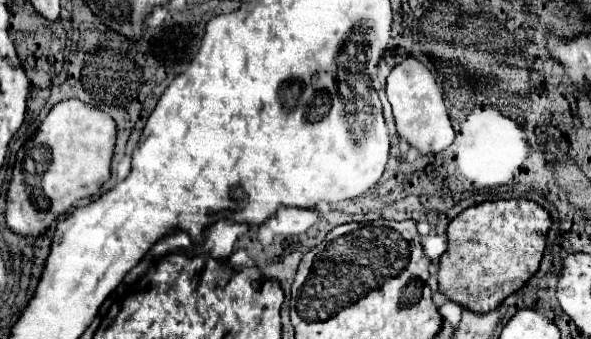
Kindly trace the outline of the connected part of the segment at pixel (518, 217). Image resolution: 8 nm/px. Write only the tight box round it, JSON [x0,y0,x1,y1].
[437,199,549,313]

